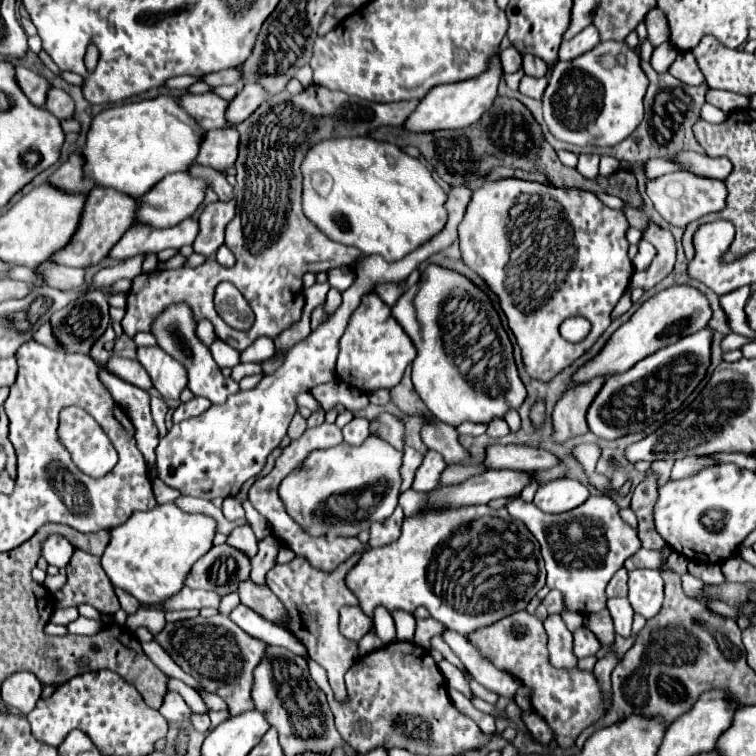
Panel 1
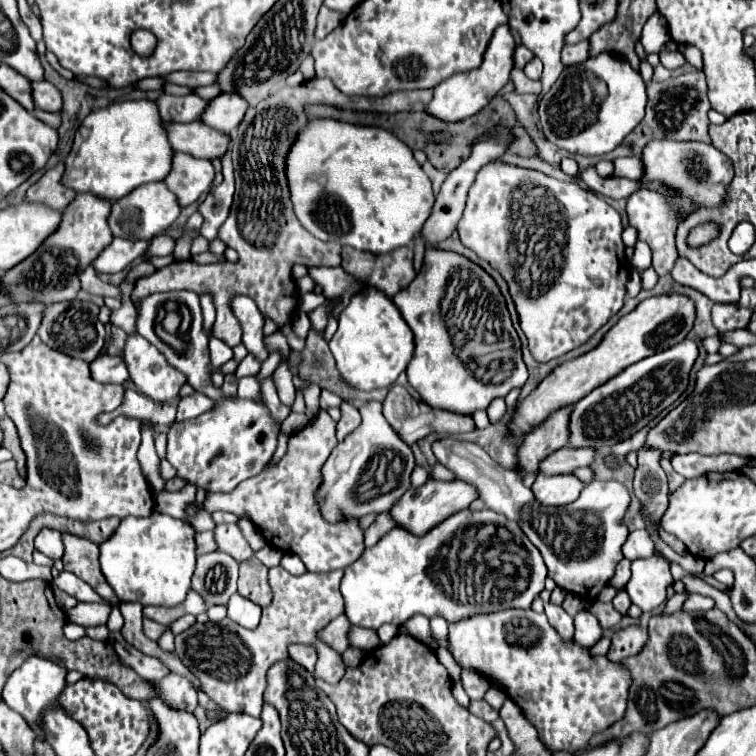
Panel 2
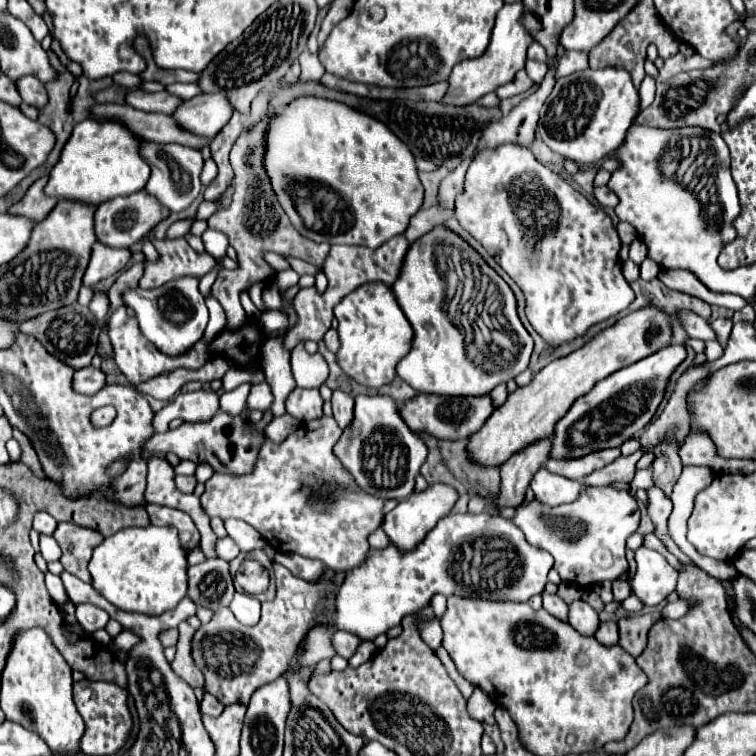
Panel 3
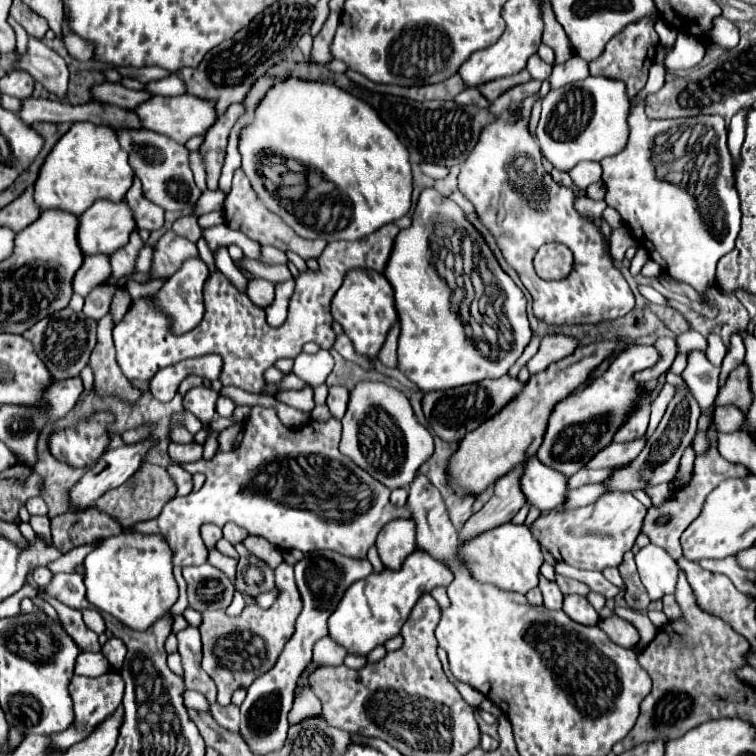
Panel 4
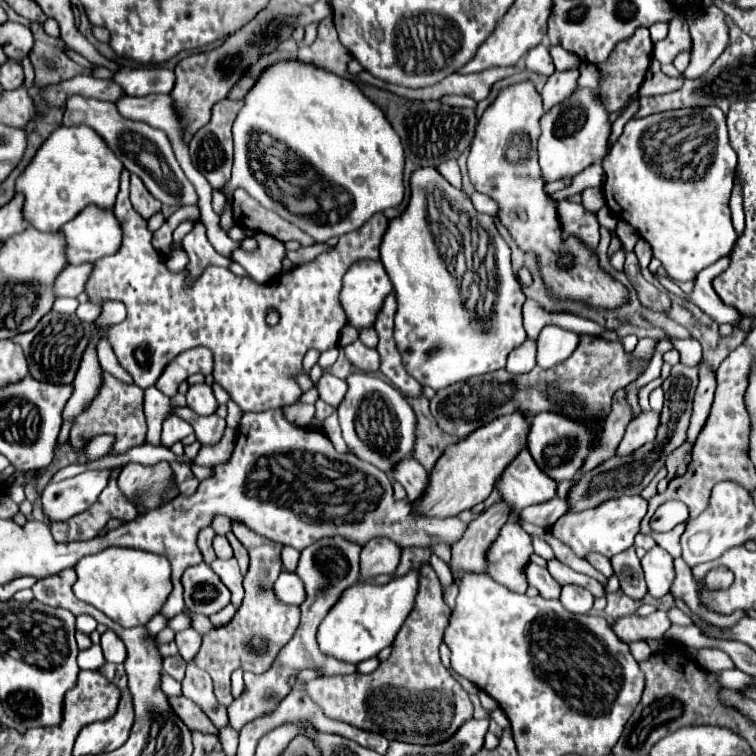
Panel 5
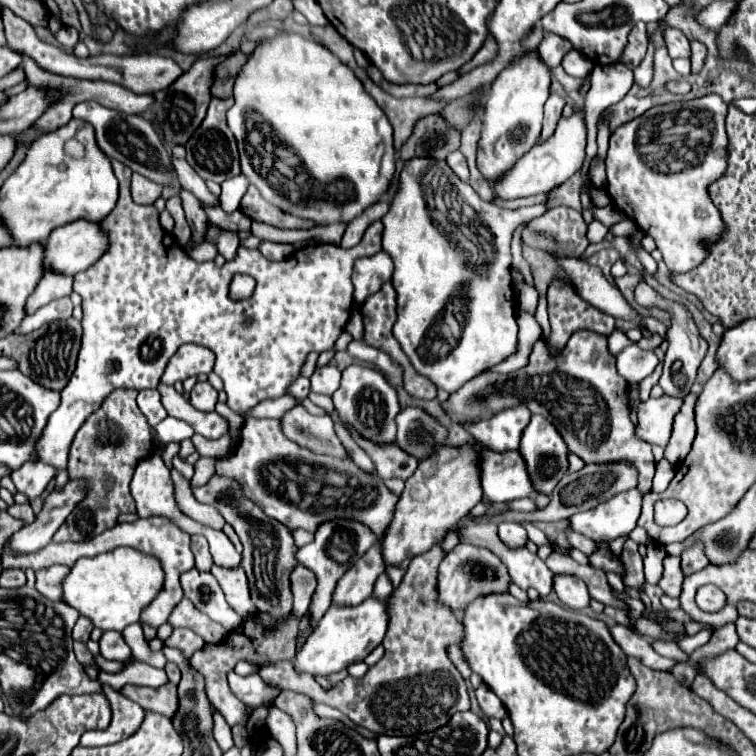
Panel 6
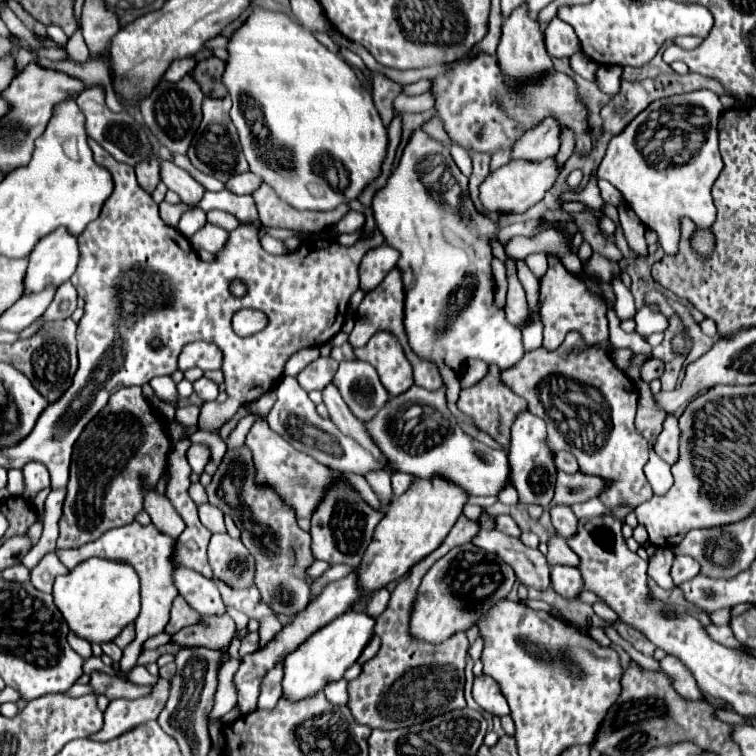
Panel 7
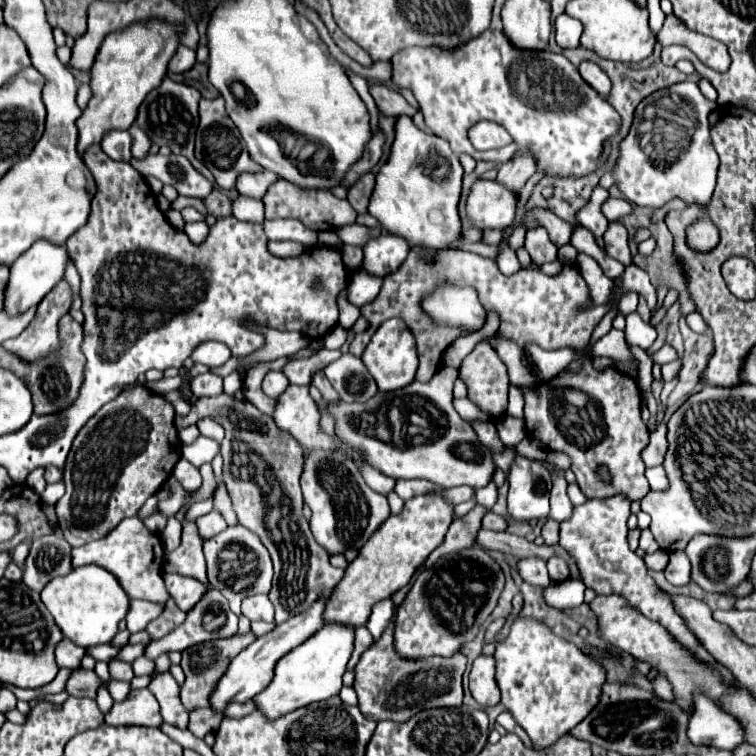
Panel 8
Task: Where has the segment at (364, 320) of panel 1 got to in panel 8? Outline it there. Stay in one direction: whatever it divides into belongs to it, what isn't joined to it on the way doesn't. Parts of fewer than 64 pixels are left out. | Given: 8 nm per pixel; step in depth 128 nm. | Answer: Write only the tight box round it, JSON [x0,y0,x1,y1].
[362,234,410,278]

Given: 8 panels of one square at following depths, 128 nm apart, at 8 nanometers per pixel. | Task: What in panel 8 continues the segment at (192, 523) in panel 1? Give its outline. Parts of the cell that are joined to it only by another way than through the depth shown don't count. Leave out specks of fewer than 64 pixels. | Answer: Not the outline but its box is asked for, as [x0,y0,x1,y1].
[42,564,130,648]

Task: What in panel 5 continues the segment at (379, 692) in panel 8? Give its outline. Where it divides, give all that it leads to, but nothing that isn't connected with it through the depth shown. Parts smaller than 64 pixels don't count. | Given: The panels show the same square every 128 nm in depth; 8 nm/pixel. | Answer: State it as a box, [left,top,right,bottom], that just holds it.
[308,564,472,746]

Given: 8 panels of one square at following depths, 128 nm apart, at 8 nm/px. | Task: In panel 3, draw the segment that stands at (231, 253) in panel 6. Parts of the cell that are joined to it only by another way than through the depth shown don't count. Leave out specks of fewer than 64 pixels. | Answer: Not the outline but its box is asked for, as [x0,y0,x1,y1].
[288,258,322,276]

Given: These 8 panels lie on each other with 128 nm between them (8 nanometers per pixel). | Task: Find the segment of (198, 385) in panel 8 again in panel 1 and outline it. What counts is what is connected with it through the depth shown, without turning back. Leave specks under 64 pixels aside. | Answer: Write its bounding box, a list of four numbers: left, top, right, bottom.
[174,398,210,422]

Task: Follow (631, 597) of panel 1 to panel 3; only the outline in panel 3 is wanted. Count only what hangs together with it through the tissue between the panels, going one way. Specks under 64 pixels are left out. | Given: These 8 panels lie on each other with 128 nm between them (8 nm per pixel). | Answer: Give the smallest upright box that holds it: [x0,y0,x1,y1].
[630,548,678,606]

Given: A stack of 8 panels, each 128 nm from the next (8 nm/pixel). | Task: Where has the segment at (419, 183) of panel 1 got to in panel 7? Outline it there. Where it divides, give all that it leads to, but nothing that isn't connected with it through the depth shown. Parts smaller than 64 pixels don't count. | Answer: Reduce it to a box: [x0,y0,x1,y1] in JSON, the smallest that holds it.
[222,8,388,210]

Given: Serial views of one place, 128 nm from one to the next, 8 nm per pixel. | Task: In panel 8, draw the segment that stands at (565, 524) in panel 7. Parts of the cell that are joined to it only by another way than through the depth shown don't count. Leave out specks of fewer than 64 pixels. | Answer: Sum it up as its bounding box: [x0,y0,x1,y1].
[546,464,574,522]

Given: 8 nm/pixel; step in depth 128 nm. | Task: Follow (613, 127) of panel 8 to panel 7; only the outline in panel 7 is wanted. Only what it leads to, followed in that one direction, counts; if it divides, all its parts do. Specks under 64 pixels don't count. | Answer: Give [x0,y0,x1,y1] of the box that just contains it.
[432,54,592,154]

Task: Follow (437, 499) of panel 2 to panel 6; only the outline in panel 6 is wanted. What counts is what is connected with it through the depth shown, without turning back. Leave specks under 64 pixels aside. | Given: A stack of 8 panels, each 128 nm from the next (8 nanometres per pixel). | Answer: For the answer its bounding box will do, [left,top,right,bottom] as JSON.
[334,542,386,606]

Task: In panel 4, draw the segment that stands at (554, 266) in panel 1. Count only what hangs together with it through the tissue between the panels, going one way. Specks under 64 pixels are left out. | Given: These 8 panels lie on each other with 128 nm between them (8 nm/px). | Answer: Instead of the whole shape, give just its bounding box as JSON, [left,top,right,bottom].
[458,118,634,326]

